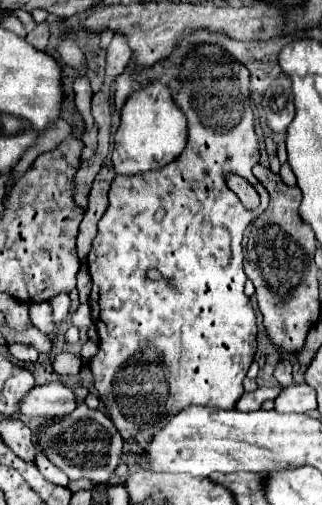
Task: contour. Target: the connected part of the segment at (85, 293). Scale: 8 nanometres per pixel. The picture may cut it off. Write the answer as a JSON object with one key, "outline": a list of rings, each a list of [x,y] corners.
{"outline":[[[83,264],[79,274],[77,274],[77,290],[79,290],[79,300],[81,302],[87,302],[89,298],[89,290],[91,290],[91,278],[89,278],[89,272],[87,272],[87,266]]]}

